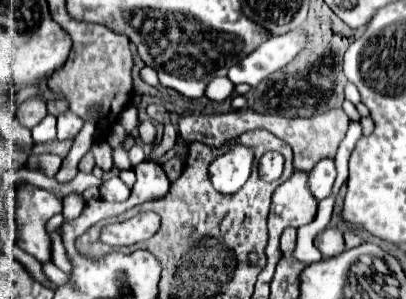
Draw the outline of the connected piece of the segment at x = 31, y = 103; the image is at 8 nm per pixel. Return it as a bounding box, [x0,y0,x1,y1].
[18,96,46,128]

